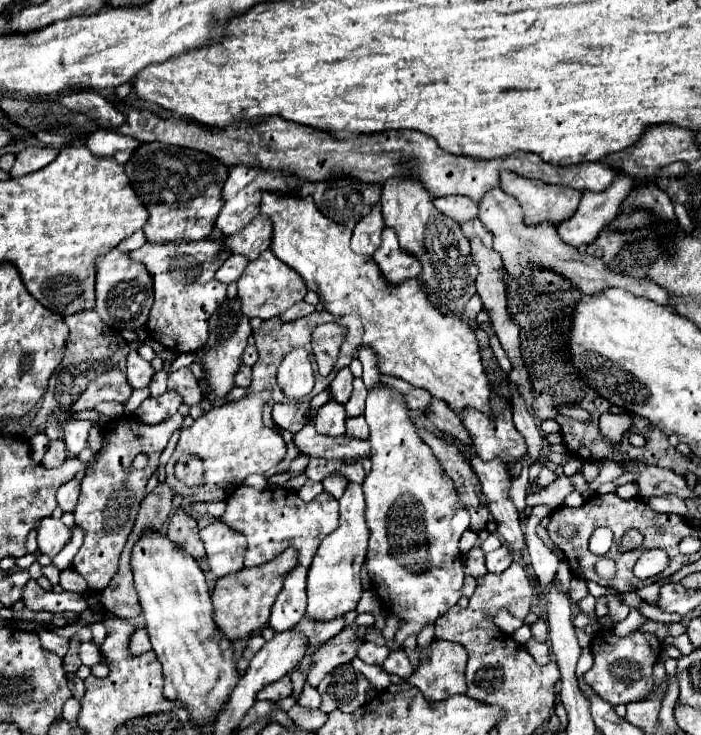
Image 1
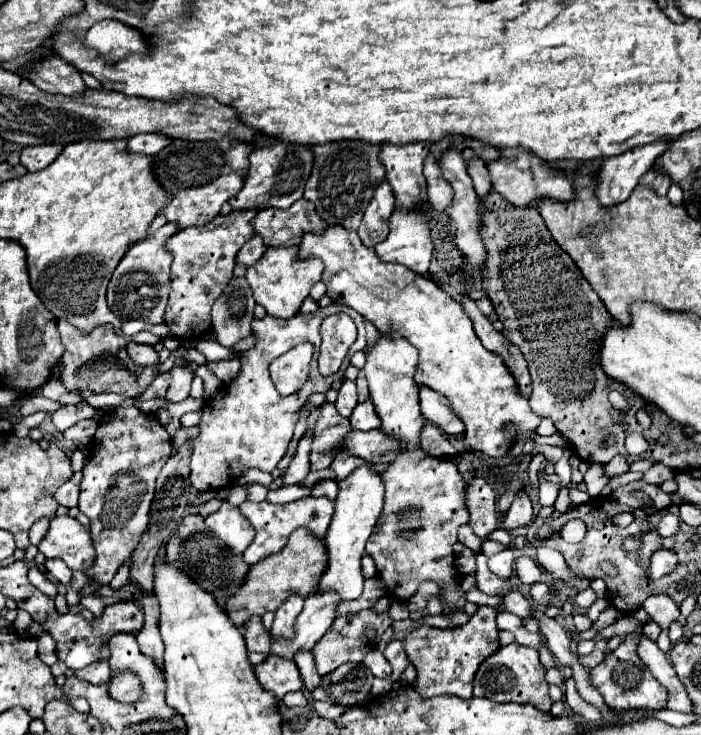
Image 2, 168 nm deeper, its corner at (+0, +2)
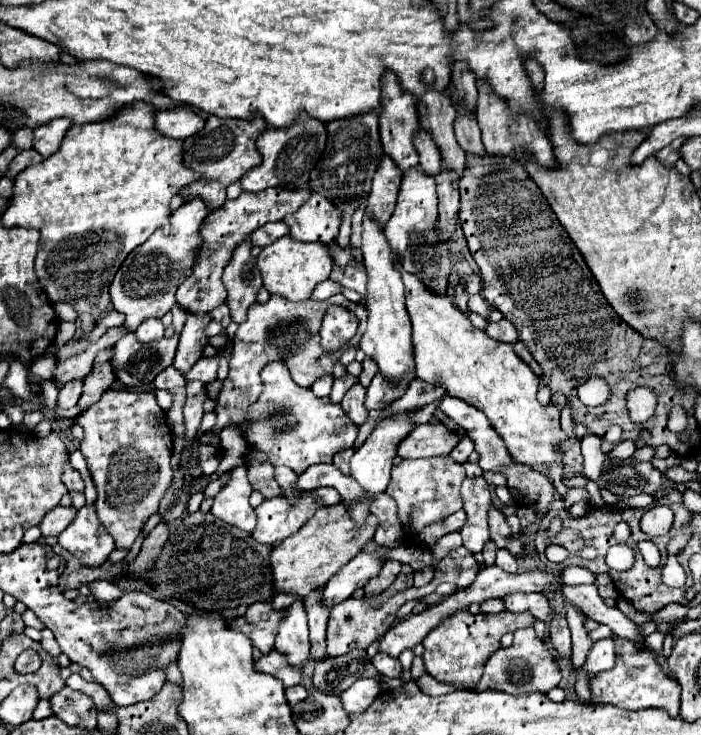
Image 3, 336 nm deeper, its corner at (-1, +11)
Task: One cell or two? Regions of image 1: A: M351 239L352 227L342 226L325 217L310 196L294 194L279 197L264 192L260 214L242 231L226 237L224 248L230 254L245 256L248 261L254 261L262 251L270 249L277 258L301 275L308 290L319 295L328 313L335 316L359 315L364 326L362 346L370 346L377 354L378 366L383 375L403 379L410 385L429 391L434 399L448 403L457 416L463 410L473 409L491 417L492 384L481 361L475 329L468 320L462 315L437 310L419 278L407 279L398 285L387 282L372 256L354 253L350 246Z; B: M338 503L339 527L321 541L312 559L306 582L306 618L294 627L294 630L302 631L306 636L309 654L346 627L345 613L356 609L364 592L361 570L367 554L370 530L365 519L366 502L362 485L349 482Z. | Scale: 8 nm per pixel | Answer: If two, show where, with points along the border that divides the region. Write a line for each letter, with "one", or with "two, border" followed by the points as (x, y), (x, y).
A: two, border (260, 214), (264, 213), (272, 222), (270, 248)
B: two, border (343, 616), (338, 615), (327, 621), (311, 617), (306, 618)

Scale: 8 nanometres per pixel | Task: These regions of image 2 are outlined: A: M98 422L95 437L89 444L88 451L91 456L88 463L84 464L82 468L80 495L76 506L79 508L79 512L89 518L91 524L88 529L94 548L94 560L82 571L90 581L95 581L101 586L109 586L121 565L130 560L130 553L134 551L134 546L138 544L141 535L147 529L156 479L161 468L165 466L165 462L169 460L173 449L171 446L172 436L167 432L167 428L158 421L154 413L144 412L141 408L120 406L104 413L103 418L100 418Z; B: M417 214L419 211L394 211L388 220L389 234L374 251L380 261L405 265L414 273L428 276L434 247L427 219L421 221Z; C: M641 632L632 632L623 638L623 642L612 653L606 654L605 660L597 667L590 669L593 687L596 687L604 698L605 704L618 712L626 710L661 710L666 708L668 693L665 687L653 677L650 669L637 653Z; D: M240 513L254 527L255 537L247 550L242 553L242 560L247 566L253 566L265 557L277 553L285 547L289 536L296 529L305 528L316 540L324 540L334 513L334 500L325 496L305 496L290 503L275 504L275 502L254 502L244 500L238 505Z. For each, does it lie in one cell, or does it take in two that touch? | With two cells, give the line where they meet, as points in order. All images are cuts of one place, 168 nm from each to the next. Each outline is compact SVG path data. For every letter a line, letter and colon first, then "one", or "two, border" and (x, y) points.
A: one
B: one
C: one
D: one

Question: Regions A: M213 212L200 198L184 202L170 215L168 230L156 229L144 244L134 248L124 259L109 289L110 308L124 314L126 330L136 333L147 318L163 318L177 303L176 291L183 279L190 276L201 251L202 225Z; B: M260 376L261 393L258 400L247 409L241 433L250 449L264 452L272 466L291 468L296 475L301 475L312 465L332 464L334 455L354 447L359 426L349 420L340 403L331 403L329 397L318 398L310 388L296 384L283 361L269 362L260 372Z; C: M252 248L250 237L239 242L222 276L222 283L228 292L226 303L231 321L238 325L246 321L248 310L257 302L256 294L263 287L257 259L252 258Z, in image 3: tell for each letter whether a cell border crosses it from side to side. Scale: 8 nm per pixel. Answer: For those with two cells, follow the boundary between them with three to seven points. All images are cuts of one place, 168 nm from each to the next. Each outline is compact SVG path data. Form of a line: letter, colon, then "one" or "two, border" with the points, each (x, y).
A: one
B: one
C: one

